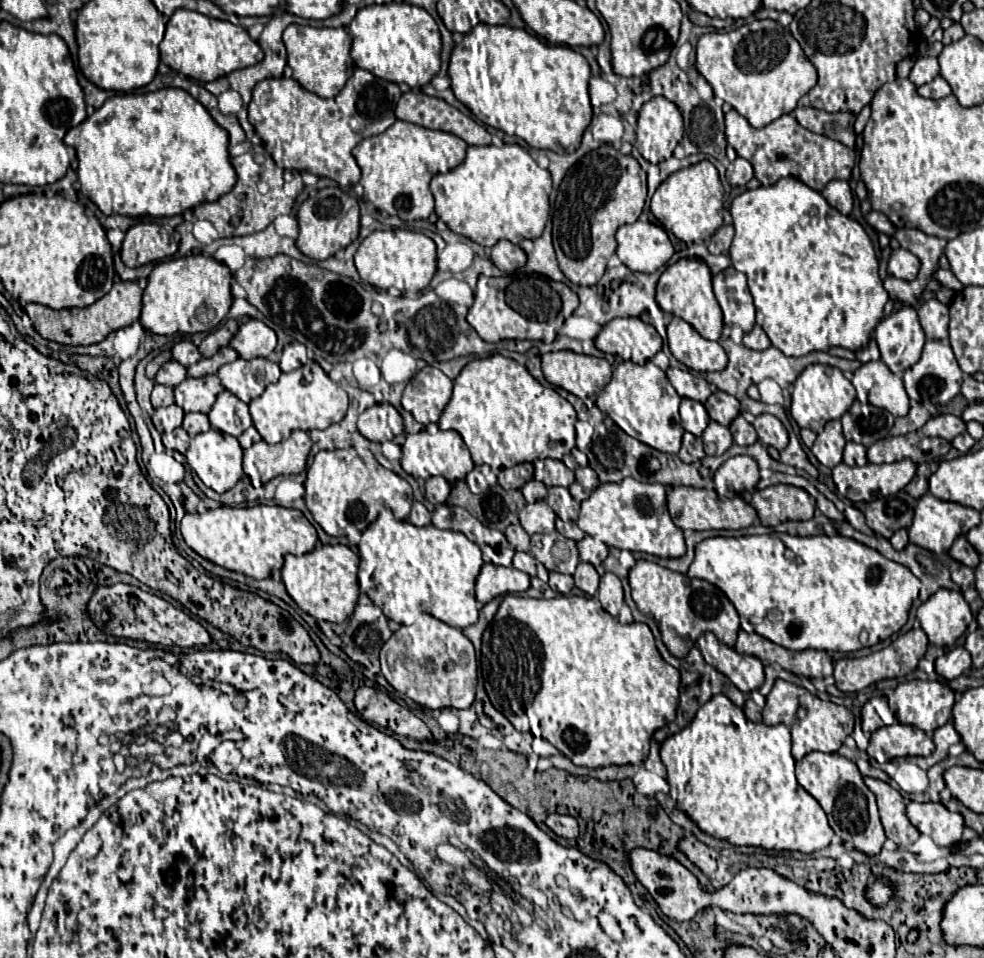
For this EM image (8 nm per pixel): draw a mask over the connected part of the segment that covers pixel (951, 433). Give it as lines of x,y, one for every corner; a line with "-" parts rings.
938,415
928,419
928,423
922,427
922,433
928,437
942,437
946,441
952,441
956,435
964,433
966,425
960,417
954,415

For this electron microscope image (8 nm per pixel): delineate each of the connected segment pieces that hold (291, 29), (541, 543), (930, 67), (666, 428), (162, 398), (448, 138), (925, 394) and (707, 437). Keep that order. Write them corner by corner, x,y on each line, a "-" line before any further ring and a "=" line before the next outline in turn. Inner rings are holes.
288,25
284,31
284,45
288,51
288,65
292,69
292,77
310,93
318,97
330,99
336,97
350,75
354,73
354,61
350,57
352,41
346,29
330,29
330,27
312,27
312,25
=
560,533
534,534
531,536
531,554
542,563
548,571
558,571
556,559
552,559
550,551
556,541
566,541
562,539
=
922,57
914,63
912,67
912,73
910,73
910,81
920,87
924,83
930,83
936,75
940,73
940,65
938,65
938,59
936,57
=
624,361
614,369
612,381
604,387
604,391
596,399
598,409
612,417
612,421
626,431
630,437
658,449
664,453
678,453
680,449
680,437
684,435
684,429
680,425
678,405
680,397
676,389
670,385
666,373
656,367
652,361
644,365
636,365
632,361
=
156,385
154,391
152,391
152,405
154,405
154,407
166,407
166,405
172,405
172,403
174,403
172,387
=
398,119
384,133
360,141
352,155
362,169
360,183
366,199
376,209
396,215
402,221
418,221
428,219
428,215
434,211
434,197
428,187
430,179
436,173
446,173
458,167
466,157
466,149
468,145
452,133
426,129
=
926,341
922,357
918,363
914,363
910,369
904,373
904,387
908,391
908,397
914,401
920,401
922,405
944,405
950,399
954,399
960,393
962,385
962,369
958,367
958,361
950,349
950,345
944,345
942,341
=
716,421
708,423
702,439
704,439
704,451
706,451
706,455
722,455
734,443
728,427
718,425

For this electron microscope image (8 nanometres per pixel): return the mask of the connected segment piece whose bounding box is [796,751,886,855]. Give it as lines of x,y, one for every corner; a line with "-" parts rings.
808,753
800,763
796,763
796,779
822,805
828,815
828,823
838,837
852,841
856,849
866,855
880,853
886,835
878,817
876,799
872,791
868,793
858,767
850,759
838,753

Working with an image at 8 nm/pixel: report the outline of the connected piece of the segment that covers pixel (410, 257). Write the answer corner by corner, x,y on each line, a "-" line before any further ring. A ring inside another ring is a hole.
394,229
394,231
374,231
362,241
356,251
356,269
364,283
378,289
396,287
400,291
424,291
436,273
436,243
424,233

